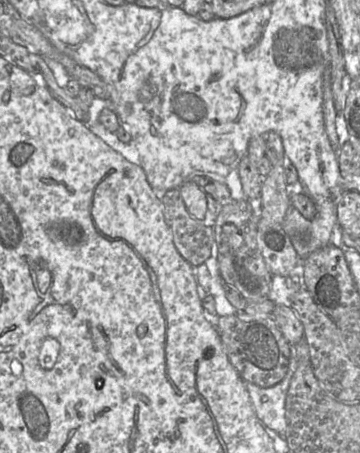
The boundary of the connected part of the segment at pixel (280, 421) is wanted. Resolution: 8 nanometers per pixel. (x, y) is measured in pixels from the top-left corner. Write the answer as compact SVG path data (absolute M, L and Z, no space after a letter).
M287 371L282 381L269 388L245 382L257 418L264 427L270 428L280 436L284 436L287 426L285 402L294 373L295 371Z

